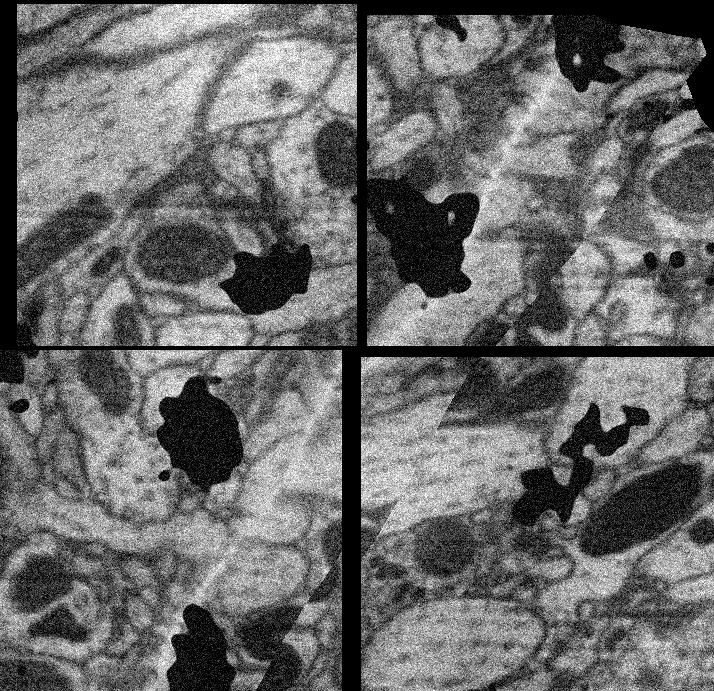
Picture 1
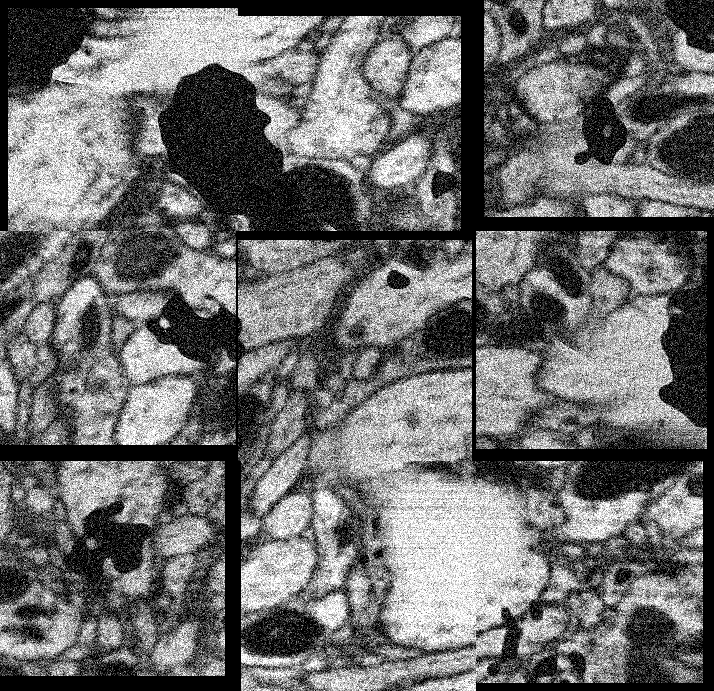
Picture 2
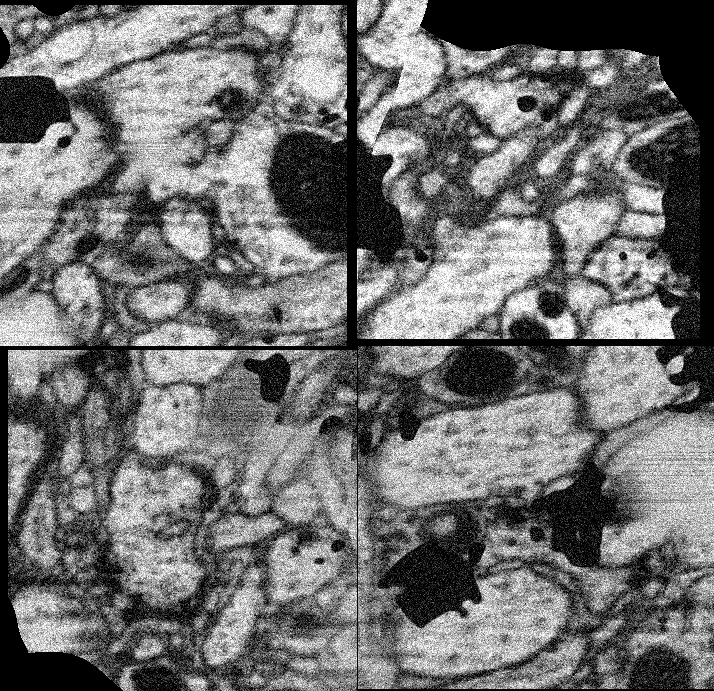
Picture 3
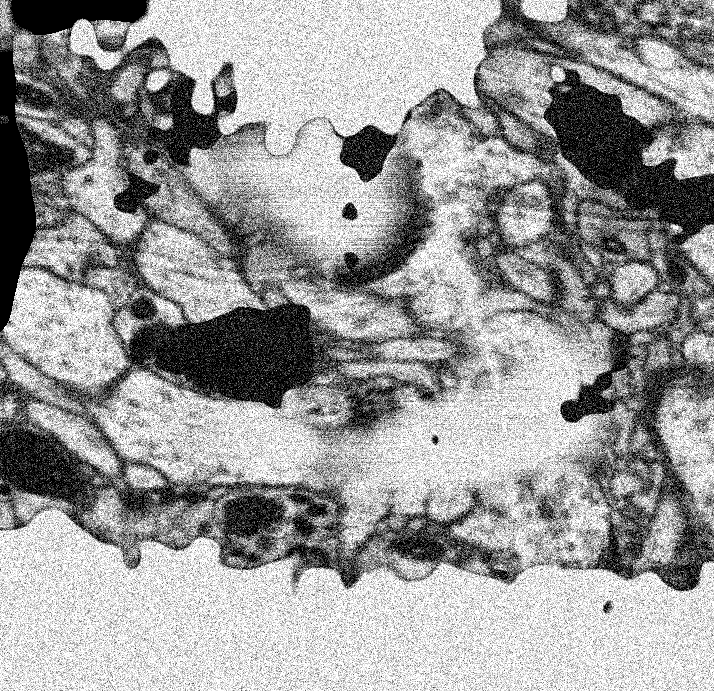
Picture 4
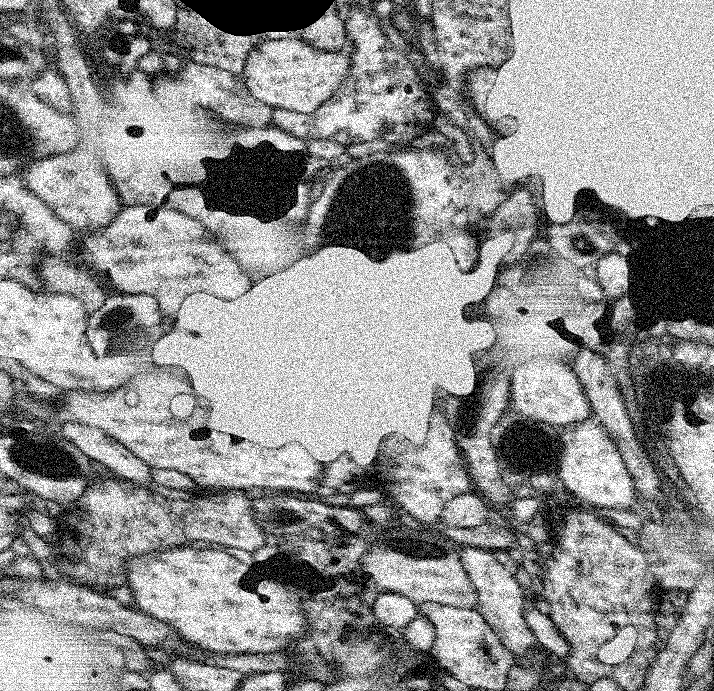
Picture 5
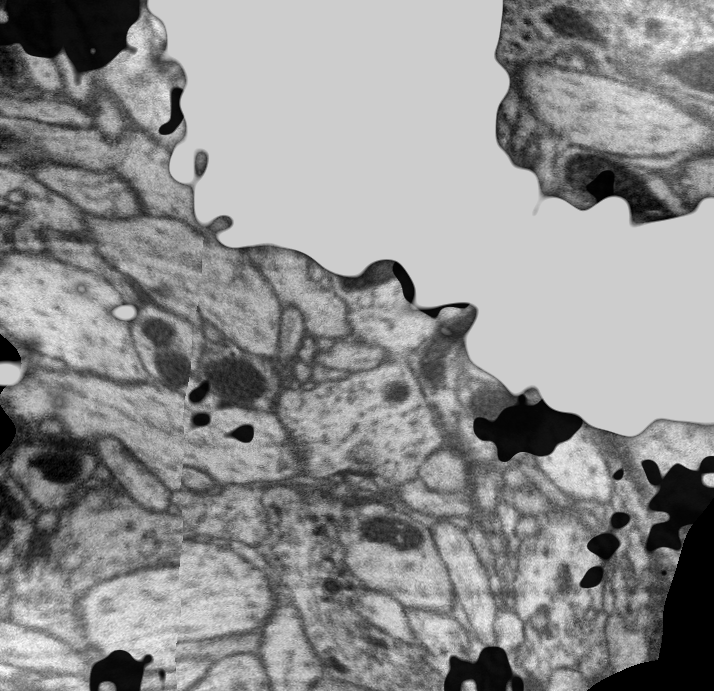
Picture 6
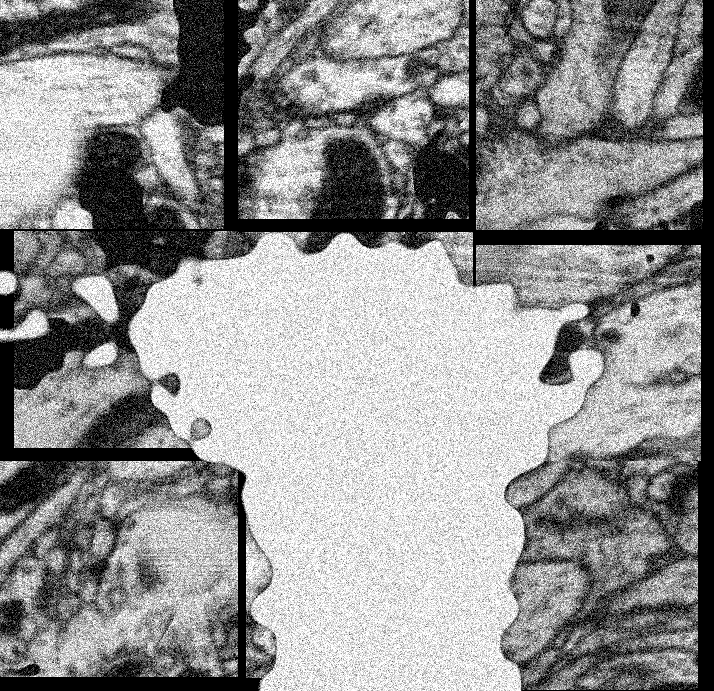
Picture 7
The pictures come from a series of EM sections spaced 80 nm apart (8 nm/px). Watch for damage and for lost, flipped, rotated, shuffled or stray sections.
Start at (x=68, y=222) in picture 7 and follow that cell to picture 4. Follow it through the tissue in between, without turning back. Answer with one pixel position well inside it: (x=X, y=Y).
(x=632, y=282)

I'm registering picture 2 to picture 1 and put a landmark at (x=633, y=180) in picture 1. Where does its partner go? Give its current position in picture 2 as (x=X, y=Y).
(x=647, y=146)

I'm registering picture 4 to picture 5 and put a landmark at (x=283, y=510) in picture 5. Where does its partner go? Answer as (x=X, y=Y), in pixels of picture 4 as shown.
(x=259, y=504)

